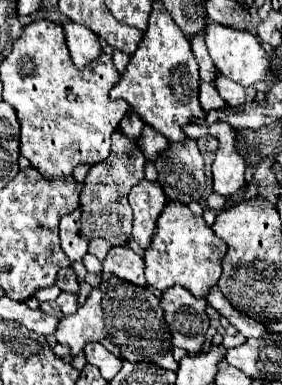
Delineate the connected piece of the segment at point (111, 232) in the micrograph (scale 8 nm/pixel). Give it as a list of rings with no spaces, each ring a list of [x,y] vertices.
[[[122,131],[112,133],[112,151],[106,161],[92,165],[84,187],[80,193],[80,209],[82,209],[82,237],[94,239],[102,237],[112,245],[126,245],[132,233],[132,209],[128,205],[130,189],[144,179],[144,165],[146,157],[142,155],[140,147],[124,137]]]

